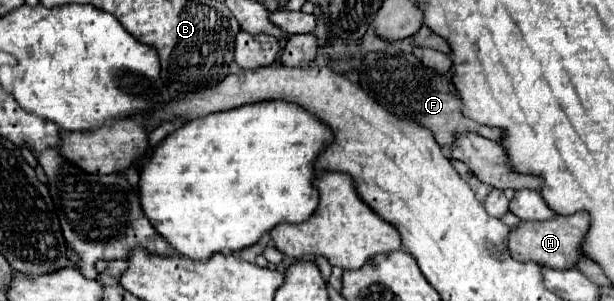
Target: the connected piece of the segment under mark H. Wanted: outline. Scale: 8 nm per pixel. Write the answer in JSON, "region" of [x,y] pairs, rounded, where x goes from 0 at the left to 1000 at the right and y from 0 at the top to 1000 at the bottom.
{"region":[[[940,704],[933,718],[901,718],[897,731],[888,738],[845,738],[845,751],[839,751],[829,771],[822,811],[839,864],[865,864],[884,884],[904,884],[907,897],[936,890],[936,870],[946,857],[943,811],[956,777],[956,757],[959,757],[956,704]]]}

